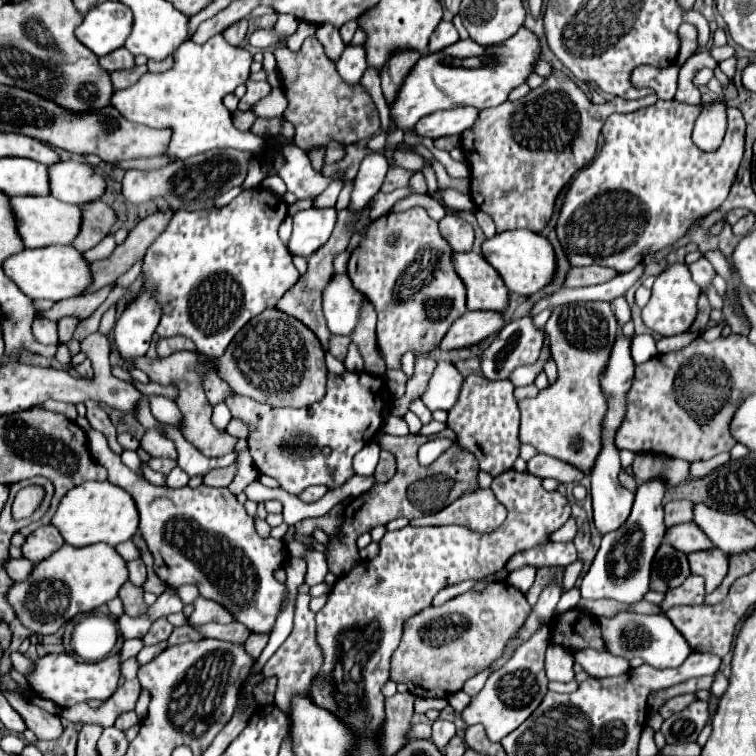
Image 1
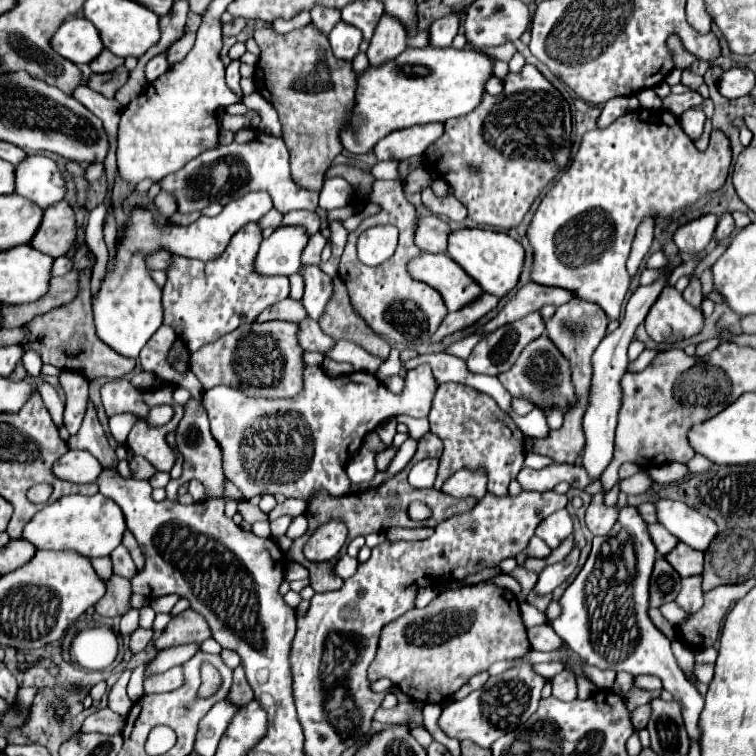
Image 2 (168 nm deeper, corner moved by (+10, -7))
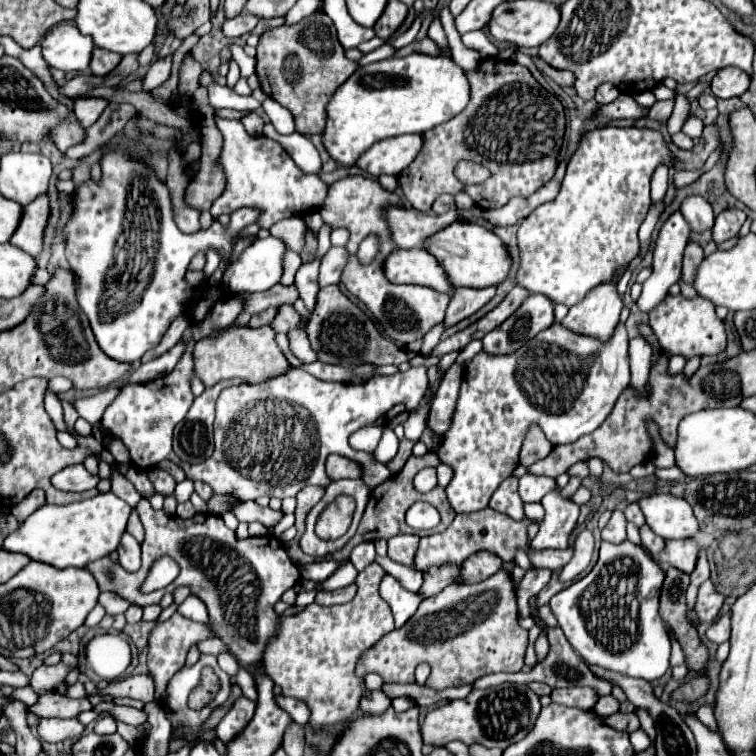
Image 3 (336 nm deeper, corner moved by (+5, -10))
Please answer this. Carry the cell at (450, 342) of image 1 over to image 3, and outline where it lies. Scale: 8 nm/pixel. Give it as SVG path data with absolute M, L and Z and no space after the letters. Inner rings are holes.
M458 288L458 294L450 300L450 306L444 316L444 328L450 328L458 324L460 320L472 316L478 312L482 306L486 306L496 294L496 288L486 288L486 290L470 290L470 288Z

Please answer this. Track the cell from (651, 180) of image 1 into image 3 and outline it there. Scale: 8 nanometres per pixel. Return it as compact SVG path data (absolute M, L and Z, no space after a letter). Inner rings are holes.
M606 126L586 132L572 160L568 162L566 176L558 196L540 204L518 228L520 270L518 284L534 294L548 296L554 304L566 304L568 308L582 302L582 298L600 284L614 282L618 270L622 270L638 254L638 228L644 222L650 208L650 183L654 170L660 164L676 164L662 132L652 128L620 128Z

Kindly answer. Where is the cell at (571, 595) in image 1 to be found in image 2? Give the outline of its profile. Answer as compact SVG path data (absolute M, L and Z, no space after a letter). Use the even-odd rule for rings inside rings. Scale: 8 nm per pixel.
M521 603L521 617L523 617L523 623L525 623L527 627L535 627L535 625L543 625L543 623L547 621L545 613L537 611L535 607L531 607L531 605L527 605L527 603Z

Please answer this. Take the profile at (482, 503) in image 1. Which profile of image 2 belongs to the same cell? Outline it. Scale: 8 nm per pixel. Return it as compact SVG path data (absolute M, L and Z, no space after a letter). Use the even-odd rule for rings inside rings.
M393 527L385 535L389 541L415 541L415 539L425 539L425 533L433 533L433 529L427 529L427 527L419 527L419 529Z

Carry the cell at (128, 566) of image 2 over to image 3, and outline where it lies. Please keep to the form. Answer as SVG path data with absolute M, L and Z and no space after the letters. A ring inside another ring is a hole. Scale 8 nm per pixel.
M128 532L122 536L118 554L120 554L120 566L126 572L136 572L140 568L140 544Z

